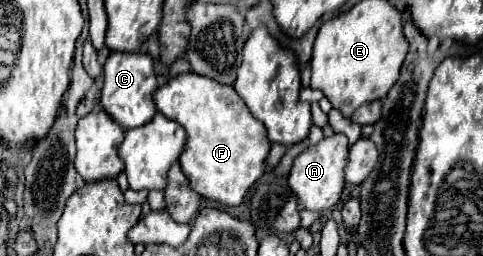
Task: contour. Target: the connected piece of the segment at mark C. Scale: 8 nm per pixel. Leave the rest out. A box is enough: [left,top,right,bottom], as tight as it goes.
[100,54,158,128]

